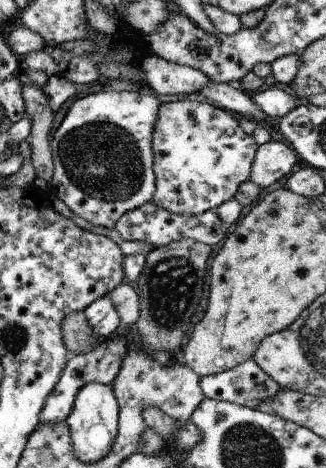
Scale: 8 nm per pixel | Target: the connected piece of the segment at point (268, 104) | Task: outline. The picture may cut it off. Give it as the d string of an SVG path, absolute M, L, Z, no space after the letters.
M264 87L250 94L252 100L270 117L279 119L291 113L302 101L286 87Z

